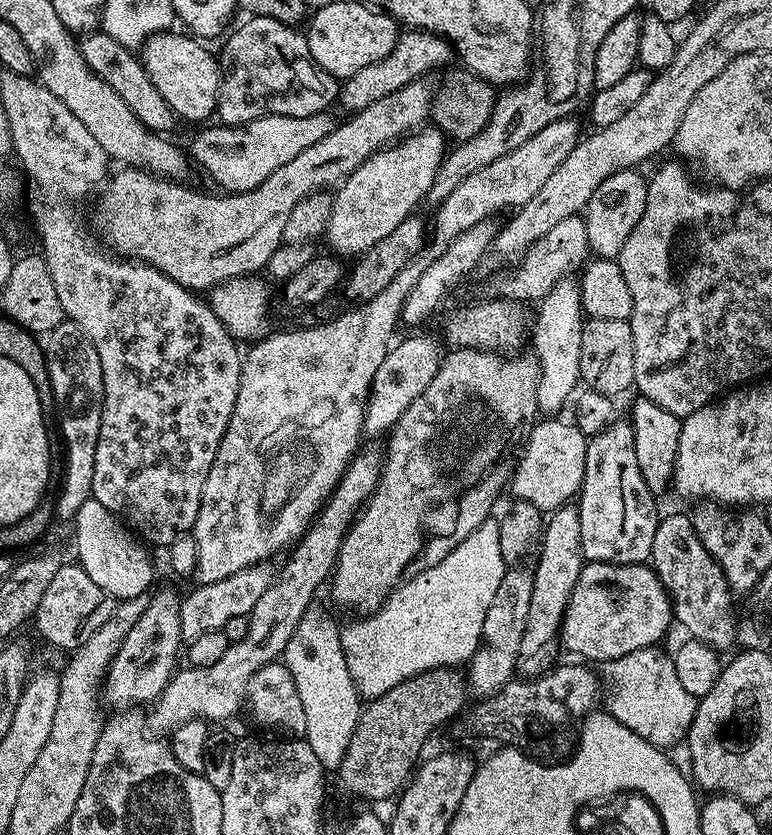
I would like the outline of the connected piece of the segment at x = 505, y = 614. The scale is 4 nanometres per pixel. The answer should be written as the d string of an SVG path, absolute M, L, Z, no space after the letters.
M512 566L505 571L502 582L498 582L498 591L495 592L494 599L490 601L490 610L486 610L480 647L466 664L467 691L473 697L493 696L517 675L518 646L522 646L526 618L530 614L530 594L534 590L533 569L524 567L528 566Z

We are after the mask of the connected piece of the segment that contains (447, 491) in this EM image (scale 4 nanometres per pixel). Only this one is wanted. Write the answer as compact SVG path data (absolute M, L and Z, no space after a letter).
M456 348L443 357L441 365L438 366L437 373L434 378L430 379L430 384L426 386L426 390L418 395L406 407L405 412L391 428L386 436L386 451L384 454L384 463L380 470L380 481L376 486L376 491L368 500L368 503L360 509L359 516L356 517L354 523L348 527L346 538L340 546L340 553L336 558L334 571L330 576L330 588L332 584L332 600L336 604L341 604L344 608L357 608L357 613L366 614L375 611L392 595L394 589L401 583L404 571L412 564L411 571L413 573L425 572L428 568L433 568L438 562L442 562L444 552L453 552L455 548L462 543L472 533L473 525L460 524L460 519L464 516L464 511L468 508L472 496L476 496L481 492L484 496L496 496L500 491L505 491L506 485L510 480L510 472L506 467L503 468L500 463L527 440L532 425L537 423L538 409L536 406L536 391L538 390L538 374L540 373L540 365L536 363L531 355L525 354L504 355L498 352L484 352L481 348Z

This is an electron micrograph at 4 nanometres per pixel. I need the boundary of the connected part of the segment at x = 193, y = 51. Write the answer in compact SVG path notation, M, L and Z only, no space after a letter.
M176 30L159 32L145 41L138 55L150 82L158 86L158 94L166 98L170 110L174 110L181 121L204 120L216 111L216 99L220 93L220 62L204 45L207 43L191 35L183 35L179 36Z

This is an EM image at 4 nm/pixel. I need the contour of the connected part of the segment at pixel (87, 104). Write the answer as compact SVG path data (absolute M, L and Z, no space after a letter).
M46 2L42 6L32 4L30 14L26 12L26 16L18 20L18 26L30 55L34 57L35 79L44 84L58 102L64 103L66 110L70 110L86 130L90 130L90 135L101 144L102 150L106 150L109 158L121 160L119 163L124 166L143 168L166 180L184 182L189 179L189 153L171 144L167 135L152 132L138 122L138 118L134 118L134 110L130 110L130 106L126 106L126 102L122 102L122 98L118 98L118 94L110 90L110 86L106 86L90 66L86 66L77 37L62 26L62 18L58 18L54 6L46 6Z

